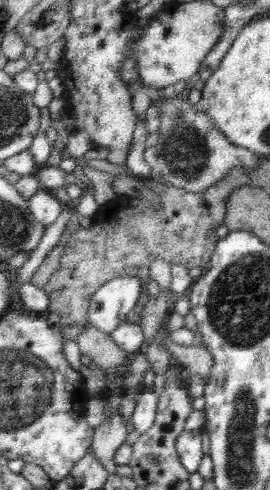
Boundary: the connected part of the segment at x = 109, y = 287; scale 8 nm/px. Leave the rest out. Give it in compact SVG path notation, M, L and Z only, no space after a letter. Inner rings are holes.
M127 277L106 283L94 297L90 309L91 324L112 334L123 325L141 299L141 279Z

